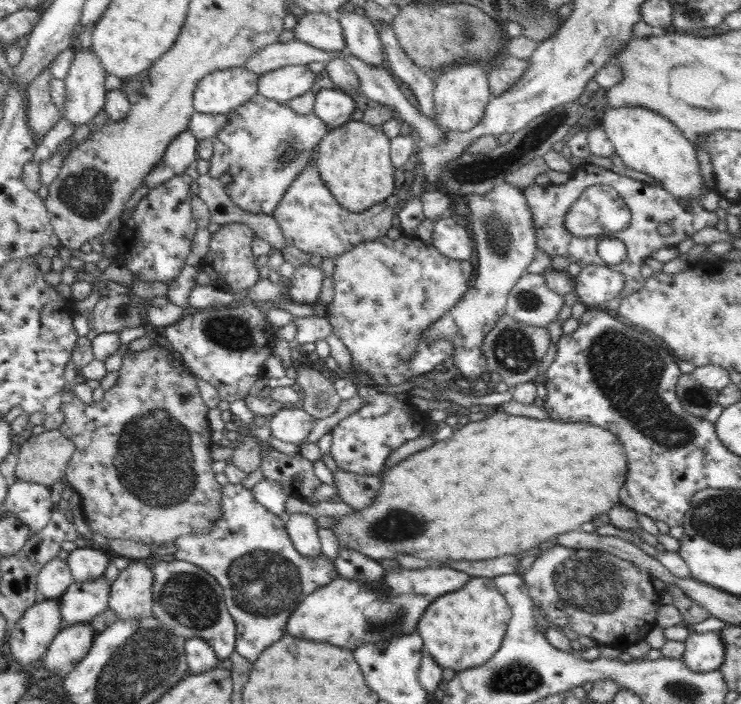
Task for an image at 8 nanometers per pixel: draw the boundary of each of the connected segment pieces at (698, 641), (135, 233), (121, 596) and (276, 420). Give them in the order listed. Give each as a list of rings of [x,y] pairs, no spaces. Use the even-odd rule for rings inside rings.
[[[718,631],[691,632],[686,640],[683,660],[694,672],[708,672],[720,668],[724,662],[724,641]]]
[[[184,172],[150,188],[134,207],[132,215],[122,221],[123,227],[112,241],[118,247],[115,262],[134,273],[136,280],[170,283],[185,268],[194,234],[199,228],[191,209],[191,200],[194,197],[190,192],[192,180]]]
[[[132,560],[110,585],[109,608],[120,620],[148,618],[152,612],[154,574],[142,562]]]
[[[285,405],[272,415],[269,426],[272,436],[298,445],[310,434],[315,421],[305,410]]]

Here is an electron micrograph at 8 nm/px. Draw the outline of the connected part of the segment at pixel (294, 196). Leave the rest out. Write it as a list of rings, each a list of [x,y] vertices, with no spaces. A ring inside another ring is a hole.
[[[315,157],[286,189],[282,200],[271,215],[278,222],[288,246],[294,246],[302,252],[334,261],[337,256],[353,250],[354,246],[360,242],[386,236],[386,232],[397,222],[397,210],[398,208],[388,206],[386,201],[375,204],[362,212],[344,209],[322,182]]]

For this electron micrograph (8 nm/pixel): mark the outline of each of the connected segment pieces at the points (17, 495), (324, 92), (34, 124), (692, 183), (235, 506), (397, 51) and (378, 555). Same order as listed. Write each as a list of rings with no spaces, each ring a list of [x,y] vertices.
[[[16,478],[10,484],[2,509],[18,515],[18,519],[28,526],[31,533],[38,532],[46,527],[55,509],[50,495],[51,488]]]
[[[320,89],[315,94],[314,113],[330,128],[348,122],[355,110],[354,100],[341,89]]]
[[[50,66],[28,86],[28,121],[27,125],[34,138],[38,142],[46,136],[48,130],[54,128],[54,124],[61,118],[60,110],[53,102],[50,96]]]
[[[642,106],[611,108],[602,118],[601,128],[614,145],[627,168],[652,176],[664,190],[682,200],[698,200],[711,188],[700,177],[700,167],[694,144],[690,143],[678,127],[664,116]]]
[[[241,483],[222,485],[222,517],[214,521],[209,534],[186,534],[176,538],[172,544],[177,548],[173,554],[176,560],[199,566],[213,576],[223,588],[224,602],[236,628],[235,651],[248,662],[254,662],[264,648],[272,646],[287,634],[288,617],[304,597],[338,576],[334,561],[328,556],[321,553],[316,558],[306,558],[298,554],[286,533],[284,518],[266,510],[254,498],[251,490]]]
[[[392,26],[377,31],[386,66],[397,80],[408,84],[418,100],[418,112],[435,122],[433,112],[434,75],[416,65],[402,50]]]
[[[497,412],[481,421],[468,421],[446,440],[436,441],[430,448],[412,453],[388,467],[374,503],[336,517],[331,530],[341,550],[356,550],[379,563],[396,560],[400,554],[416,556],[430,562],[430,566],[434,566],[434,560],[446,564],[446,560],[518,555],[548,539],[579,530],[582,523],[620,505],[619,492],[626,473],[628,460],[622,446],[618,446],[618,440],[610,432],[598,430],[598,426],[582,422],[560,424],[550,418],[536,420]]]

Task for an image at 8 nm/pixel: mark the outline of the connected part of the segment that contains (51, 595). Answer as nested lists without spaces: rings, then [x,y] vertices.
[[[56,557],[40,569],[36,577],[36,590],[45,600],[57,600],[74,581],[67,560]]]

